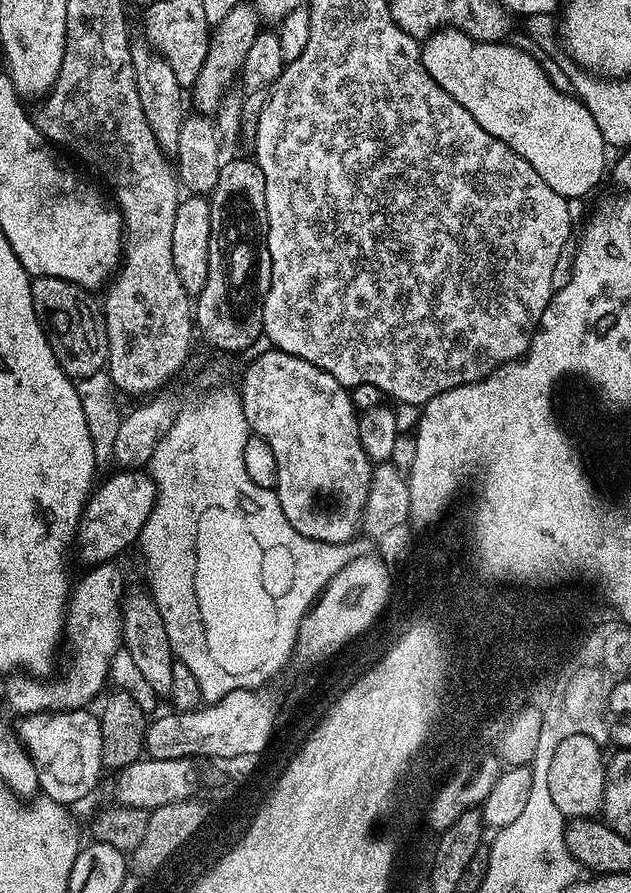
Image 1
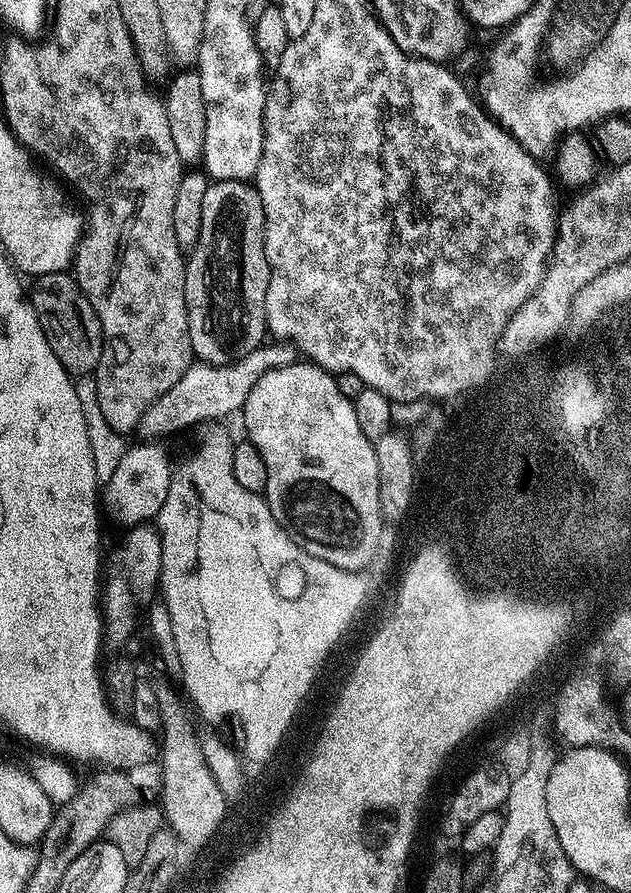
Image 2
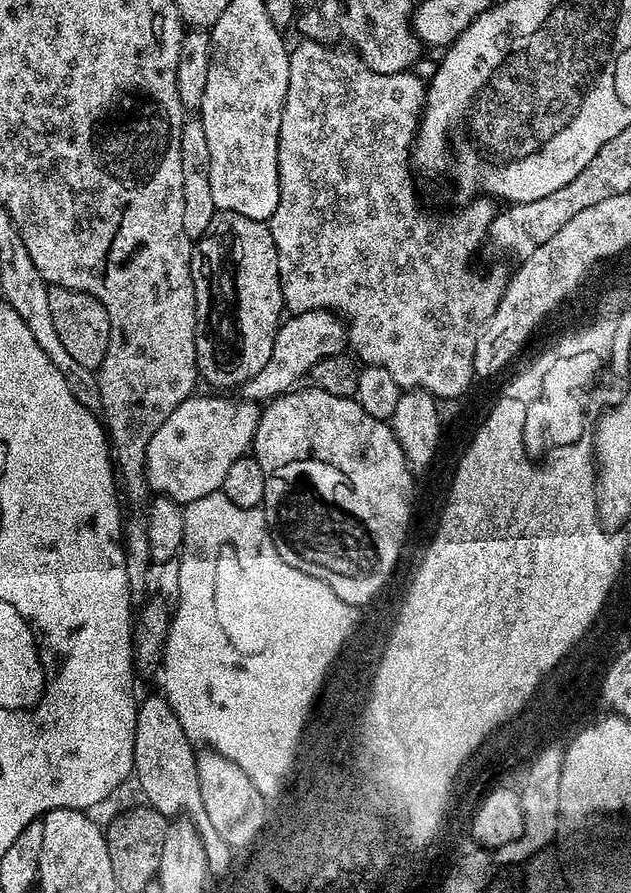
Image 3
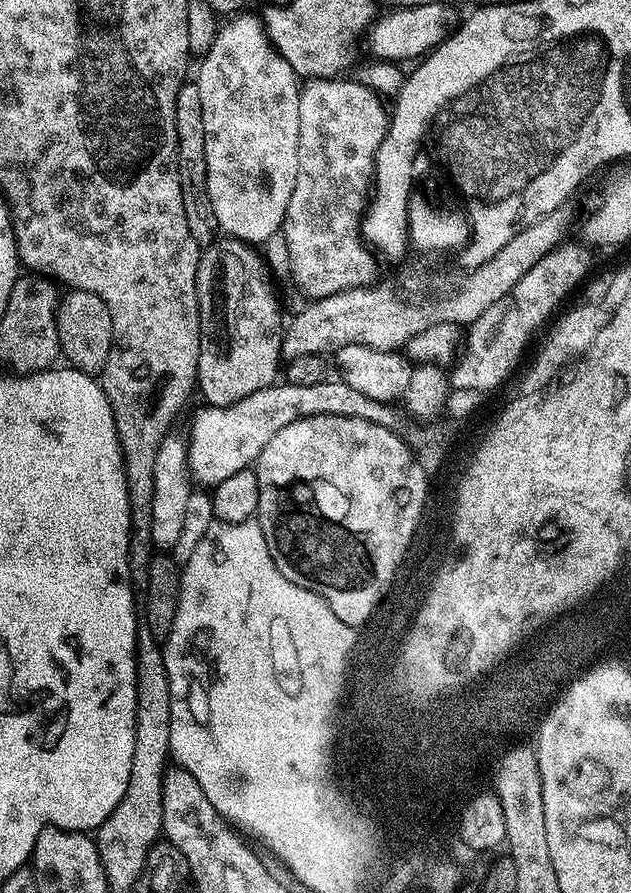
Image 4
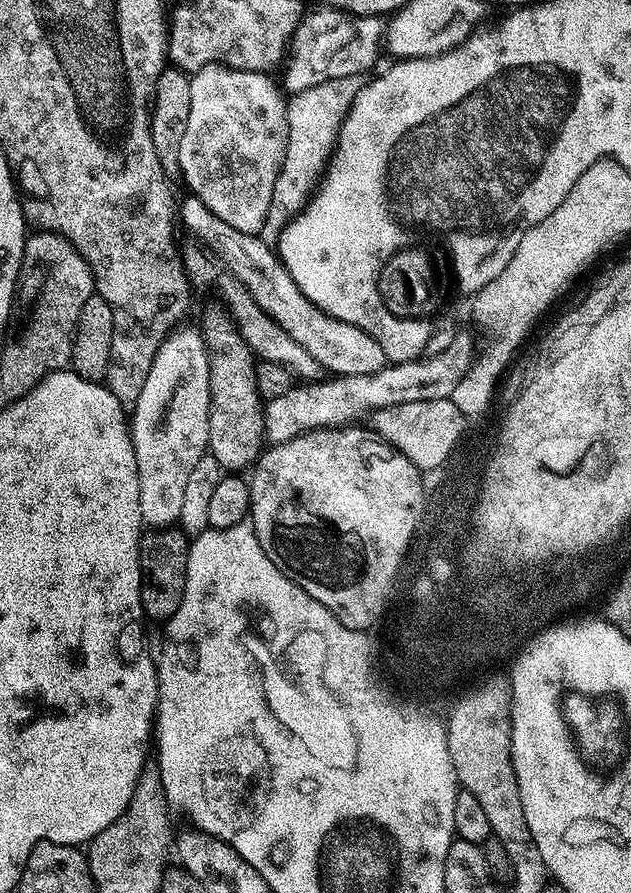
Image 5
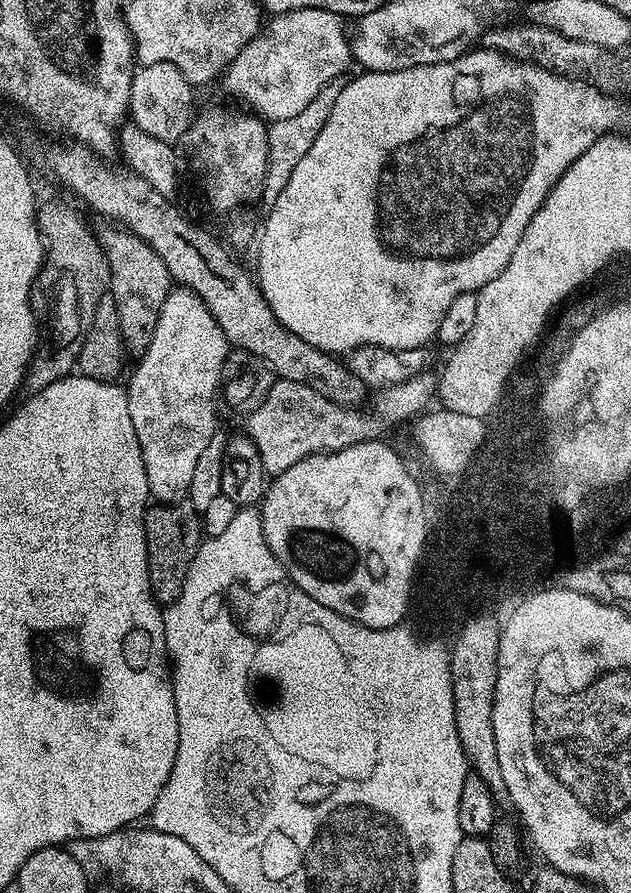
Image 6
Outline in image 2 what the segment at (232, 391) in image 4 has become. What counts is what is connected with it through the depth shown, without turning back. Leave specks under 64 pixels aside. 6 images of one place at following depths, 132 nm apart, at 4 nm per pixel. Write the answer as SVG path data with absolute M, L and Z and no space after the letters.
M223 178L209 183L206 198L202 198L202 230L184 266L192 355L199 363L231 364L265 343L261 309L248 301L248 296L261 291L262 280L248 277L244 265L244 252L263 251L264 211L255 187Z

